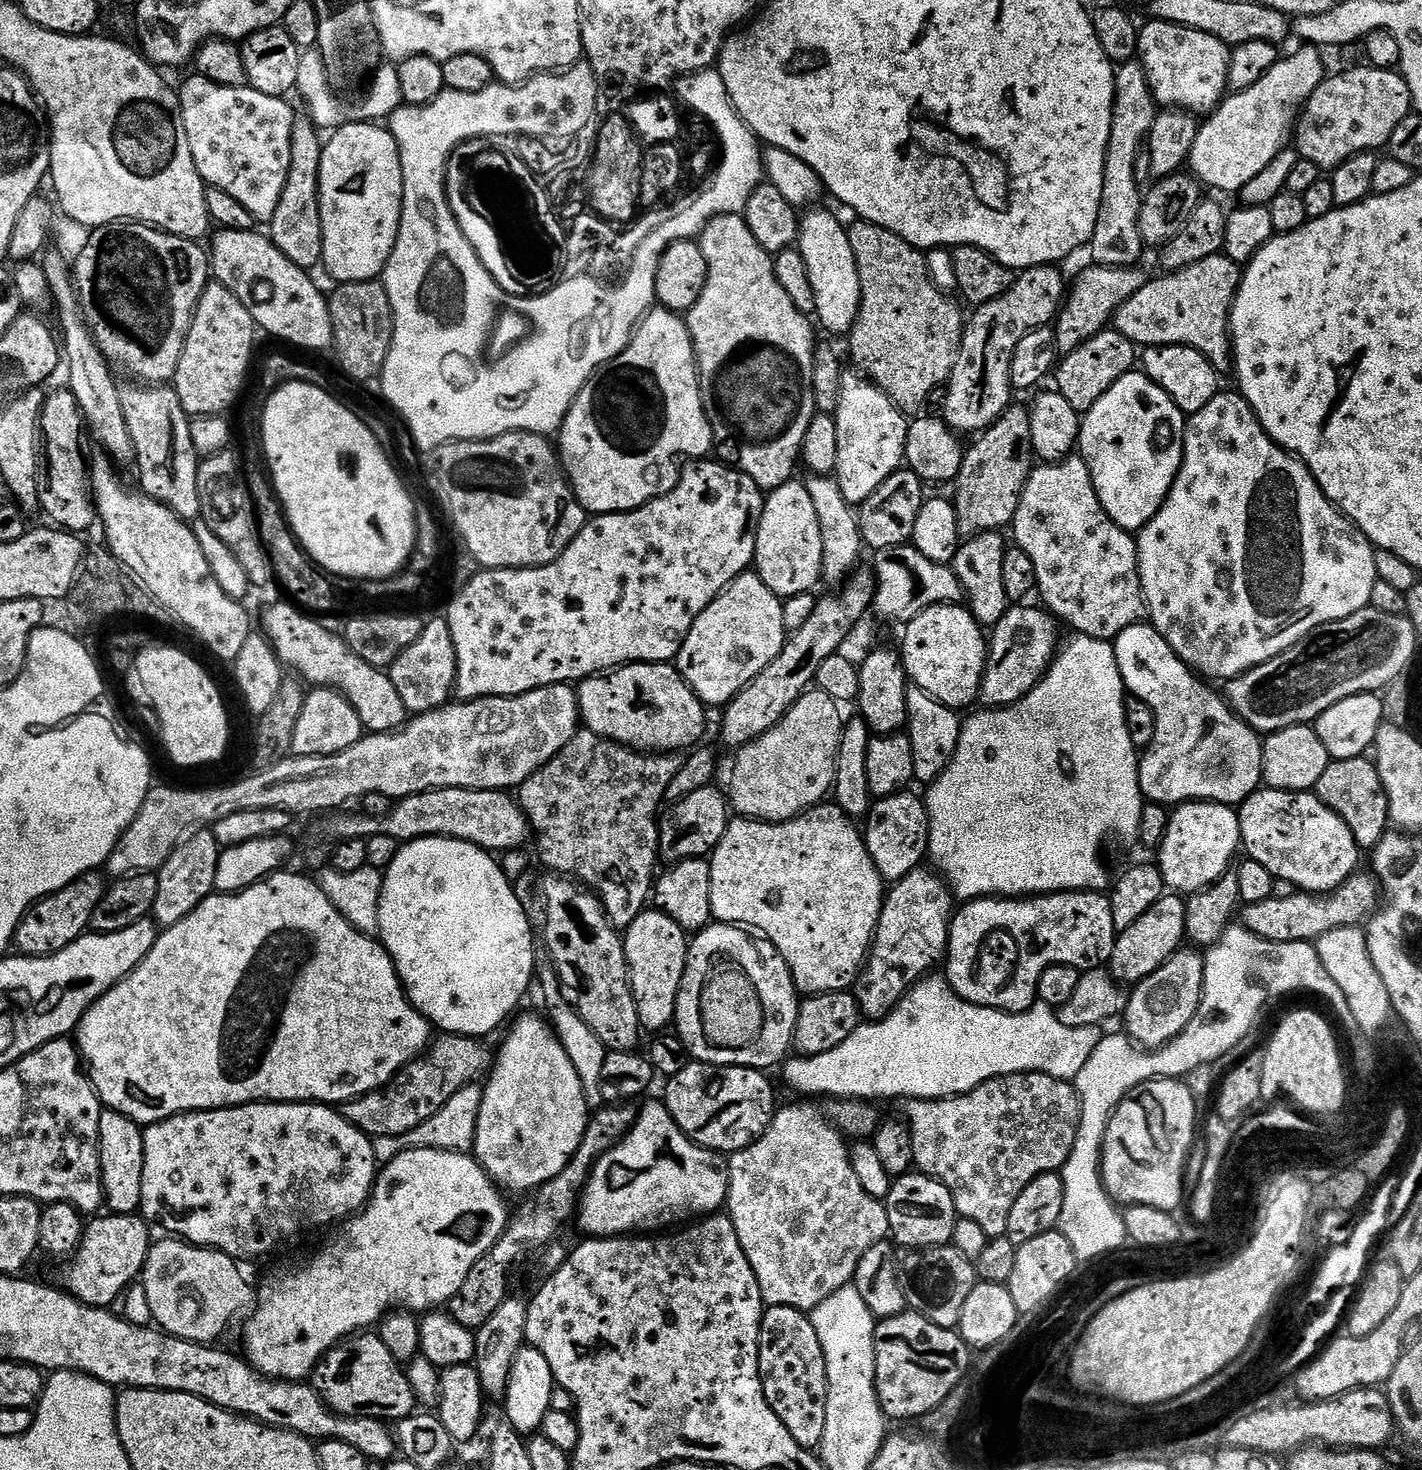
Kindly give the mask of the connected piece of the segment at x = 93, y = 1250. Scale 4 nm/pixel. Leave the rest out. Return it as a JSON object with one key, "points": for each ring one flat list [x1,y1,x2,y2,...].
{"points":[[100,1214,87,1225,79,1248,71,1257,64,1272,64,1284,68,1295,90,1307,111,1309,112,1303,131,1286,137,1283,144,1271,148,1249,154,1243,154,1236,148,1233,149,1221,143,1215,117,1216]]}

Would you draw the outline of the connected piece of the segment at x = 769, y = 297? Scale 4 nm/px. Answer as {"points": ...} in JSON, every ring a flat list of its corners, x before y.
{"points":[[726,214,725,216,715,216,713,220,709,220,708,225,700,232,698,243,702,250,702,258,706,258,708,281,702,290,702,298,698,298,695,306,686,313,686,323,694,346,694,354,696,355,696,373,700,375,700,393,704,399,704,409,712,427,714,452,723,463,735,466,750,478,754,478,754,482,760,489,771,490,787,484,789,480,797,475,796,464,798,468,801,463,802,438,806,438,807,427,810,426,810,422,814,417,818,415,816,403,814,402,814,362,812,361,818,337,812,333,813,321,805,313,799,312,794,306,794,302,790,302,786,290,782,290,782,286,778,283,778,278,774,274,773,253,762,250,762,246,758,246,758,241,755,240,754,234,750,234,750,226,746,226,743,215]]}

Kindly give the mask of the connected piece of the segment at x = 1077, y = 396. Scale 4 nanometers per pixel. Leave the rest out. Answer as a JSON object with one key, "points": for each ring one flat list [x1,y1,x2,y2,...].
{"points":[[1105,330,1091,336,1057,363,1054,369,1054,388,1062,394,1062,398,1066,398,1066,402,1070,402,1070,406,1074,406,1076,412,1083,414,1091,410,1094,402,1098,402,1098,398,1102,398,1102,394,1106,394,1106,390,1118,382,1118,378,1133,371,1137,364,1137,345,1120,332]]}

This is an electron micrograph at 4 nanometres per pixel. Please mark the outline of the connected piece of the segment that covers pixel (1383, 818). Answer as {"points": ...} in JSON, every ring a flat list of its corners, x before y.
{"points":[[1367,755,1329,762,1326,774,1318,778,1314,794,1322,803,1330,806,1330,810,1334,810,1334,814,1338,814,1346,826,1350,826,1350,834,1354,834,1354,842,1362,850,1376,848,1384,833,1389,831,1386,790,1375,763]]}

